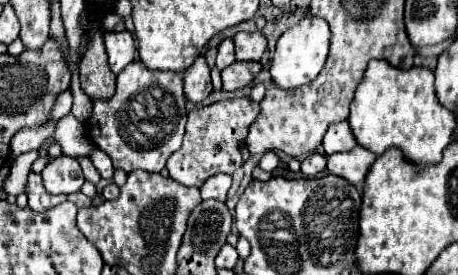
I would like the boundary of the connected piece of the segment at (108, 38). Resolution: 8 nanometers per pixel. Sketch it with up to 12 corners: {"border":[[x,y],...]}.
{"border":[[105,31],[103,43],[117,75],[135,57],[129,31]]}

